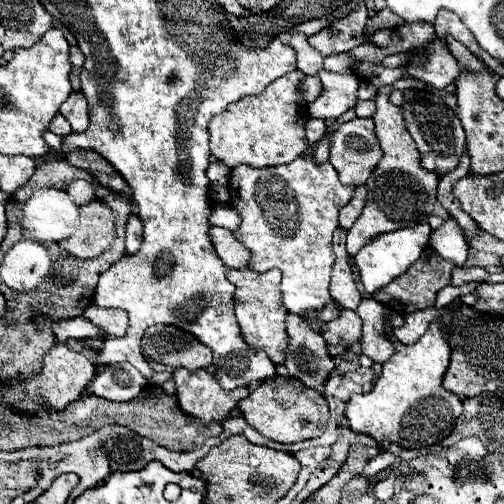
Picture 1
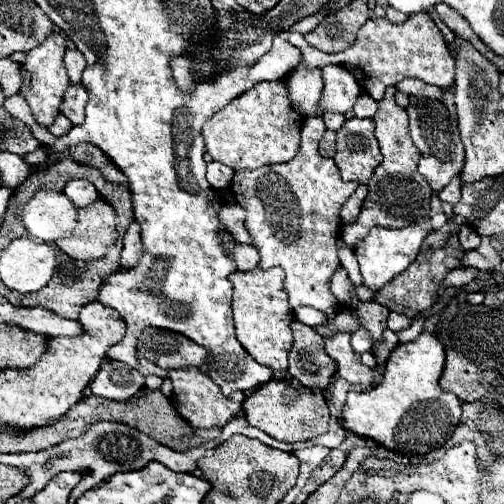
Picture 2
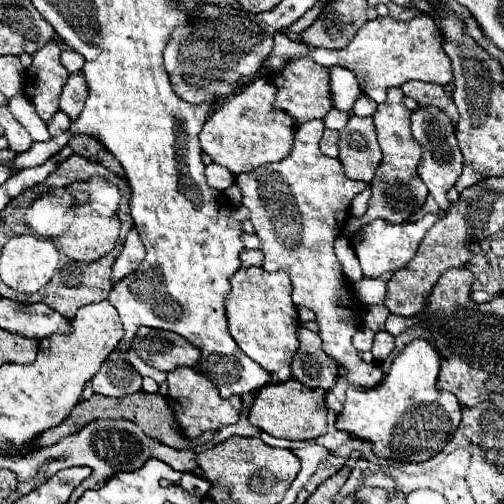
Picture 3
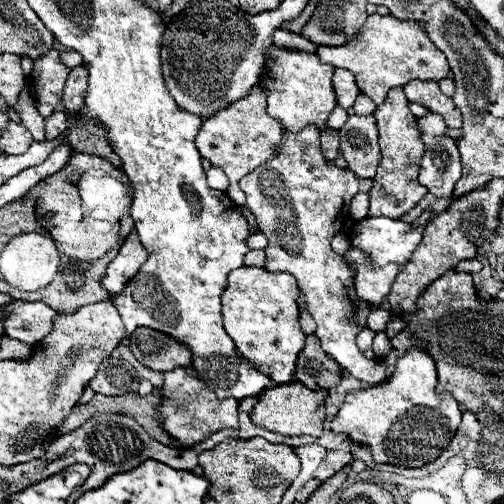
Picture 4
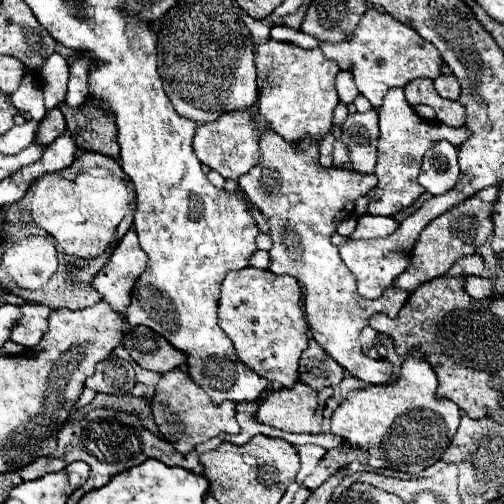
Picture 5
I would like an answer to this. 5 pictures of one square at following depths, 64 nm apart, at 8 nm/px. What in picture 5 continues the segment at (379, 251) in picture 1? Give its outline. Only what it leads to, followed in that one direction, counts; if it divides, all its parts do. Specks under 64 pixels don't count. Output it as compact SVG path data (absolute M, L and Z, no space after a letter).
M366 214L358 218L358 226L352 238L384 238L392 234L396 228L398 228L398 222L394 218Z

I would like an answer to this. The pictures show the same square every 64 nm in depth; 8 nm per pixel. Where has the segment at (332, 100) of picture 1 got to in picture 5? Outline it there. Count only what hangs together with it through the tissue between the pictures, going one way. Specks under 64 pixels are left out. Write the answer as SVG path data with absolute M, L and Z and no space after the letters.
M340 70L335 79L335 87L340 96L340 102L346 106L352 104L352 100L358 96L358 88L350 72Z

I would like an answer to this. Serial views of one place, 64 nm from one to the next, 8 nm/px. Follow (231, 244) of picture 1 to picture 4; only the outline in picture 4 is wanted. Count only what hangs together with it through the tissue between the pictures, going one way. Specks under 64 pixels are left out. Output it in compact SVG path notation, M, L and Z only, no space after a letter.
M250 250L248 256L244 258L246 266L264 266L266 264L266 254L264 250Z

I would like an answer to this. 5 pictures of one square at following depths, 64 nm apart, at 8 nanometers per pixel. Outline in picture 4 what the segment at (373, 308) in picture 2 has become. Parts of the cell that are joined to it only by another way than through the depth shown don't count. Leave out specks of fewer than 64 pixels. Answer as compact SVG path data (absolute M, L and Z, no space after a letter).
M382 308L372 310L370 316L368 316L368 328L374 330L374 332L386 330L388 322L390 322L390 312L388 312L388 310L382 310Z

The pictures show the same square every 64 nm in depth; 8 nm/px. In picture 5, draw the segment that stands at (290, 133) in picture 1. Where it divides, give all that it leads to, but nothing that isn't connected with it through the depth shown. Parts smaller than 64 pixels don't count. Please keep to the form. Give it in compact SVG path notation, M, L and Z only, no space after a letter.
M258 106L252 112L230 112L224 118L216 120L216 124L202 124L196 128L192 138L192 148L202 164L216 170L224 178L238 180L244 172L248 172L256 160L260 160L260 146L256 138L256 128L268 128L264 120L258 116Z

